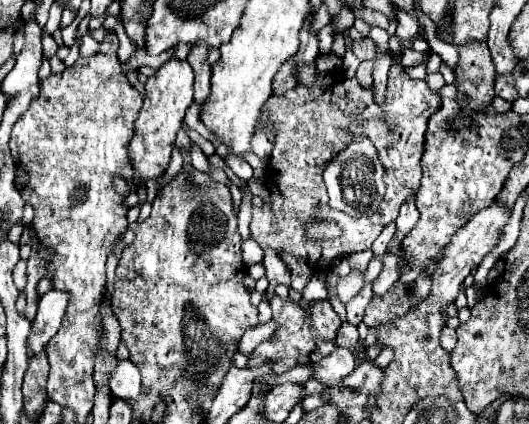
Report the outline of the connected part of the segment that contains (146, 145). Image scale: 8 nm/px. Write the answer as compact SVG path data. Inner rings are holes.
M171 57L167 63L163 63L155 75L151 75L145 83L145 97L143 107L139 111L139 117L135 121L133 137L127 145L129 157L133 161L135 169L135 183L147 181L159 177L171 159L171 145L175 143L177 131L181 129L183 117L187 107L193 101L193 69L187 61L181 61L177 57Z

